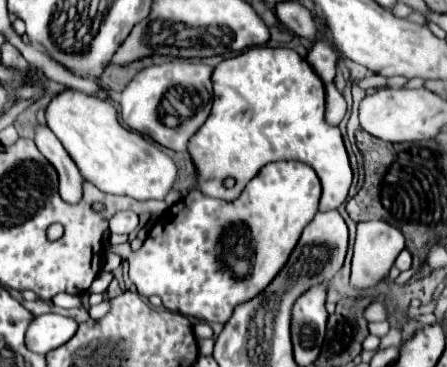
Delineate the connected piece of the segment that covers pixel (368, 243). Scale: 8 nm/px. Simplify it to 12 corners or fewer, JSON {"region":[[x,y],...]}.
{"region":[[360,222],[350,282],[378,284],[404,250],[388,222]]}

